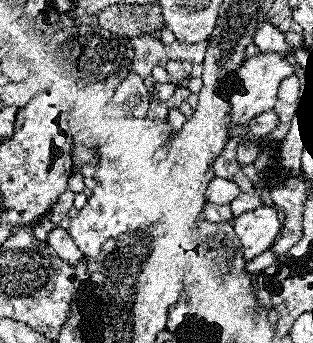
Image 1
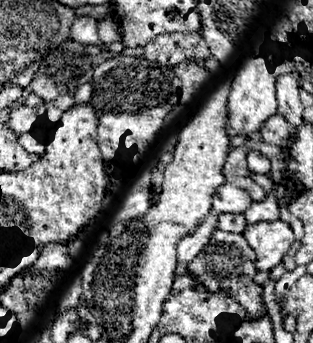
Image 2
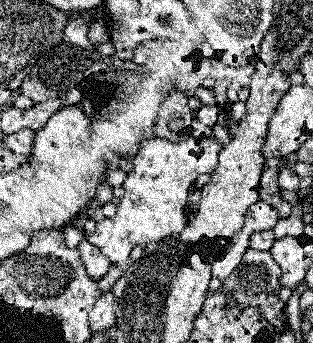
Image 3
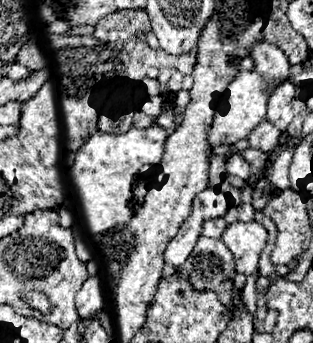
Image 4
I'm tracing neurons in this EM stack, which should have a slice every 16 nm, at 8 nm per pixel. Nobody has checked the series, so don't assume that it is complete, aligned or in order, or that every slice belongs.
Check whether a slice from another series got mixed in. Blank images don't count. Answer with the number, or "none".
none

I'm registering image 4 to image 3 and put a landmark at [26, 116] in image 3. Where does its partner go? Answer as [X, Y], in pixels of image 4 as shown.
[17, 86]

